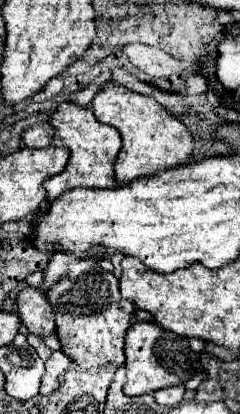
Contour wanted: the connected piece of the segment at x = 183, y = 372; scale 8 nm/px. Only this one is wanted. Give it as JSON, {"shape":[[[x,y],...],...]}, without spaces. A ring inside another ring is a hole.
{"shape":[[[134,322],[130,330],[126,332],[126,370],[128,370],[128,382],[124,386],[126,396],[142,396],[152,394],[166,386],[184,384],[192,378],[198,366],[198,354],[188,346],[186,338],[160,328],[154,322]]]}

